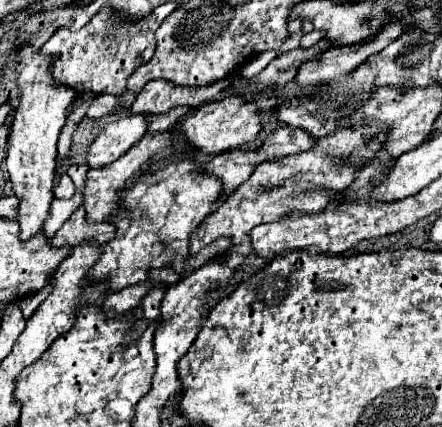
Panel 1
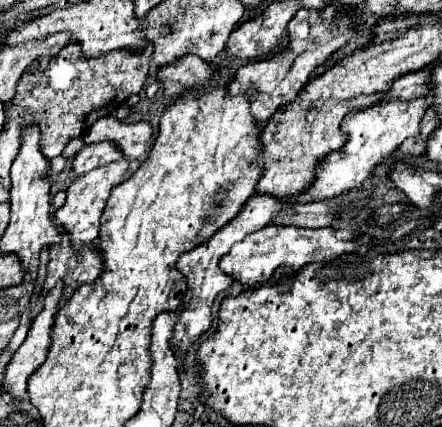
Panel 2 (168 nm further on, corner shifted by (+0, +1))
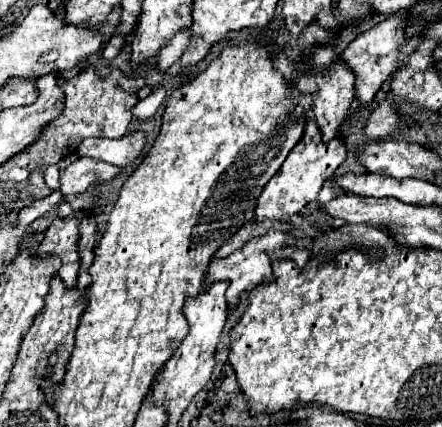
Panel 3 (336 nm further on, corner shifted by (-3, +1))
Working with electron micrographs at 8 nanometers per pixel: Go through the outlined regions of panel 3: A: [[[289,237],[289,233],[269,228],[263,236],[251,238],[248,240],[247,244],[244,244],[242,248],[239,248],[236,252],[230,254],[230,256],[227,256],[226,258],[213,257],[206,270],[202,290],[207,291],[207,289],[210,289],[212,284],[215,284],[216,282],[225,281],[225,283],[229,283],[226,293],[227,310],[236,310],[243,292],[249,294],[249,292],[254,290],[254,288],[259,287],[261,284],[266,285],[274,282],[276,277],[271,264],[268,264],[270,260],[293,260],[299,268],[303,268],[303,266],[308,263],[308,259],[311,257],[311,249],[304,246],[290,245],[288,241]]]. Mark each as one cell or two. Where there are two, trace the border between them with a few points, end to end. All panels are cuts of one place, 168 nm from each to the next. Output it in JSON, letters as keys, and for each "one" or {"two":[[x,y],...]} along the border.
{"A":"one"}

